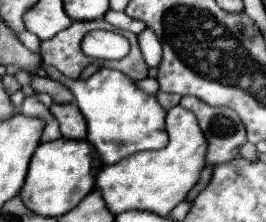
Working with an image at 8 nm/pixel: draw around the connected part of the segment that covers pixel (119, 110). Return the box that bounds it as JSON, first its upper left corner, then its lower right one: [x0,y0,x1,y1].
[40,62,169,164]

